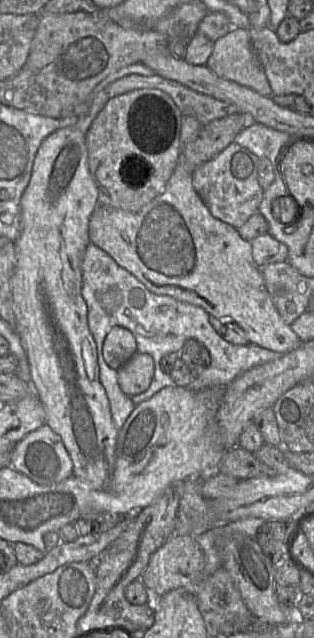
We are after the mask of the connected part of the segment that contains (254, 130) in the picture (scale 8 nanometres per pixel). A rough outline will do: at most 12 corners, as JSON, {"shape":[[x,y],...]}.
{"shape":[[254,122],[234,142],[274,163],[291,136]]}

